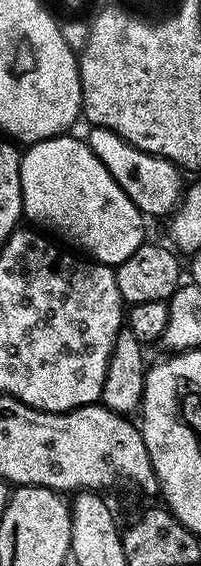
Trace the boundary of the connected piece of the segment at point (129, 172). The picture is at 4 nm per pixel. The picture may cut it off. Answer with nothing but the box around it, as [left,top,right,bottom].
[87,127,183,217]

